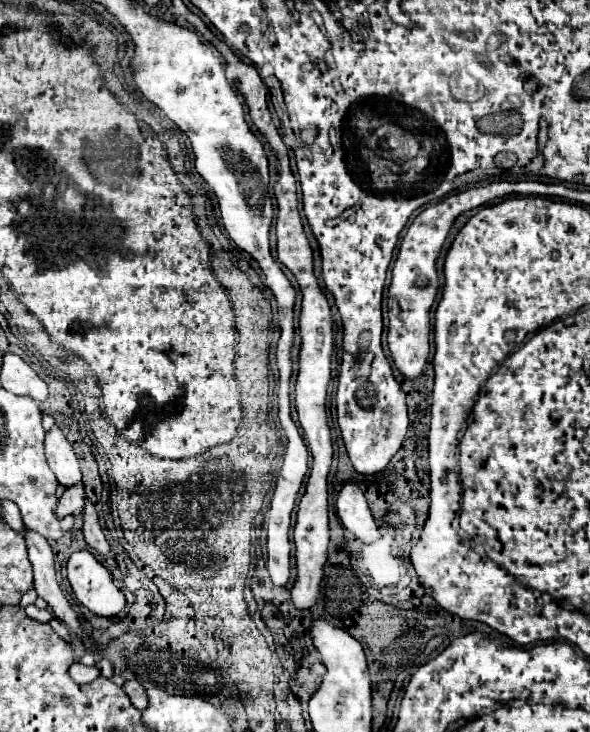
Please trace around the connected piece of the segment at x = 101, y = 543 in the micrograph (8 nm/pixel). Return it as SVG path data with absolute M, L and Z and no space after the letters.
M86 502L84 510L86 510L86 514L84 514L84 530L82 530L82 532L84 532L86 544L88 544L94 552L98 552L104 562L108 562L108 564L114 566L114 564L116 564L116 562L114 562L114 552L112 552L108 540L104 538L104 532L102 532L102 526L100 526L100 522L98 522L98 514L96 514L94 506L92 506L90 502Z

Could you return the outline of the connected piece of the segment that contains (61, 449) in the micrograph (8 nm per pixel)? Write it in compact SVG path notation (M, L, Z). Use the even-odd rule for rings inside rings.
M54 426L48 434L46 434L46 458L48 464L58 480L60 486L70 488L76 482L82 480L82 472L78 466L78 458L70 446L70 442L66 440L66 436L58 430L58 426Z

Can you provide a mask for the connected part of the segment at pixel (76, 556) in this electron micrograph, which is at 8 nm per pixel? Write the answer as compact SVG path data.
M74 552L66 564L68 582L76 598L98 616L116 616L126 600L120 588L114 586L112 574L104 568L92 552Z

